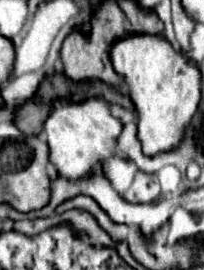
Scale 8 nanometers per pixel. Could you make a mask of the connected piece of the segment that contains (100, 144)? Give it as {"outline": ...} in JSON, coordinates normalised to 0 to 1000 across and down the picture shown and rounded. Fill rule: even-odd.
{"outline":[[[422,367],[422,381],[284,381],[284,396],[245,411],[245,441],[216,456],[245,596],[304,656],[353,670],[422,656],[441,633],[500,633],[490,604],[559,574],[559,530],[588,485],[598,463],[539,426],[510,367]]]}

